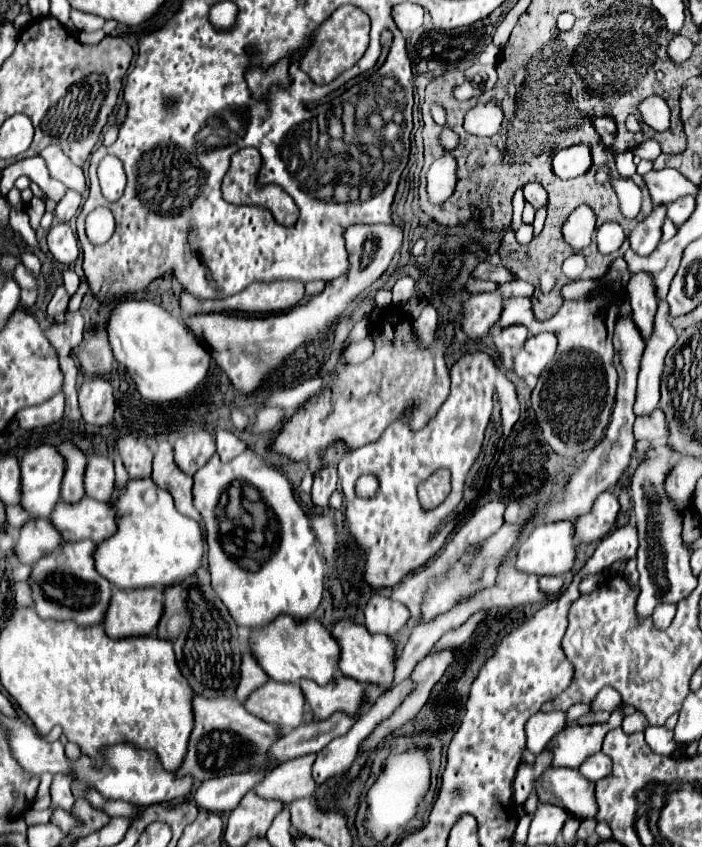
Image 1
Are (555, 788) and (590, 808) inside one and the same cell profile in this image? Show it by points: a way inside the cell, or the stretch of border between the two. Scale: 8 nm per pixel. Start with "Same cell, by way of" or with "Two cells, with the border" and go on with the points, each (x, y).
Same cell, by way of (571, 804)

